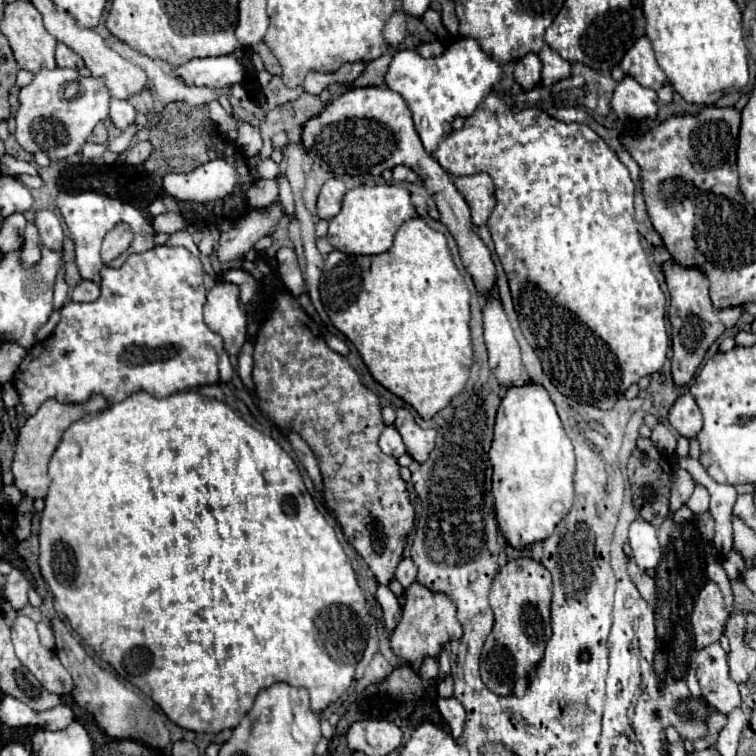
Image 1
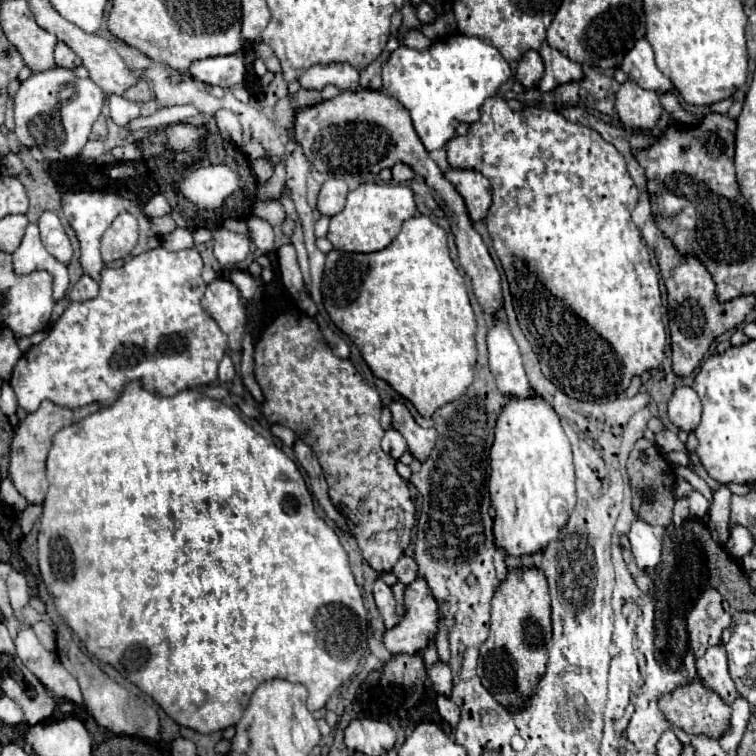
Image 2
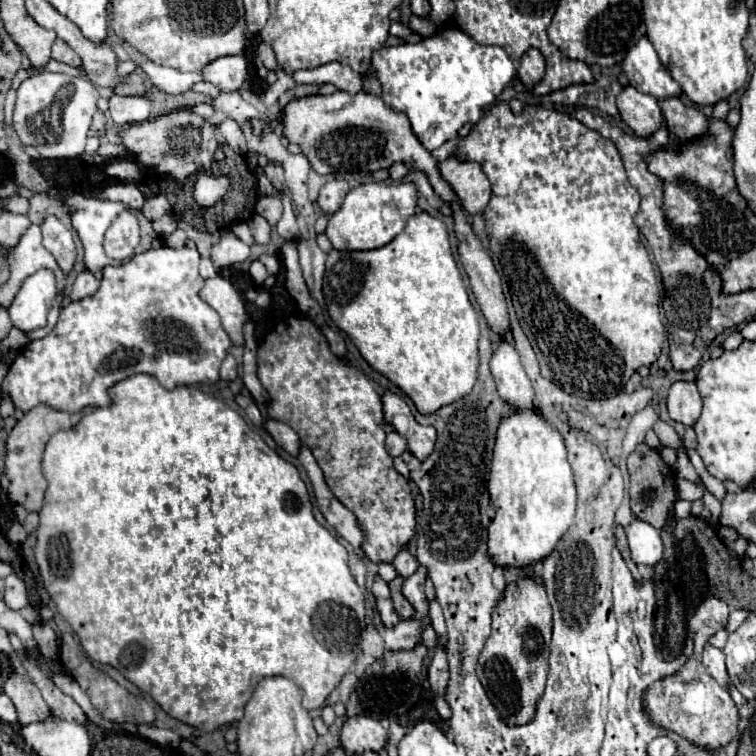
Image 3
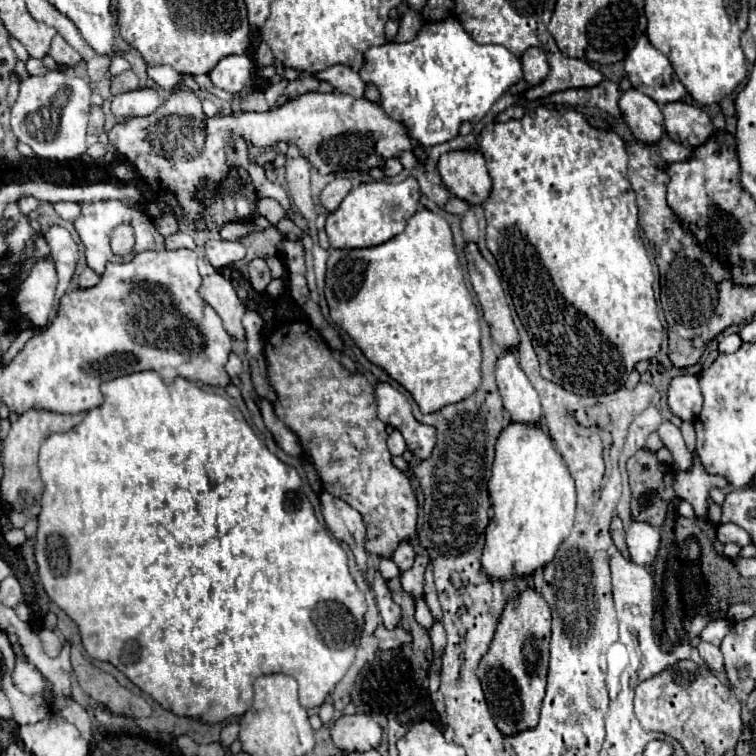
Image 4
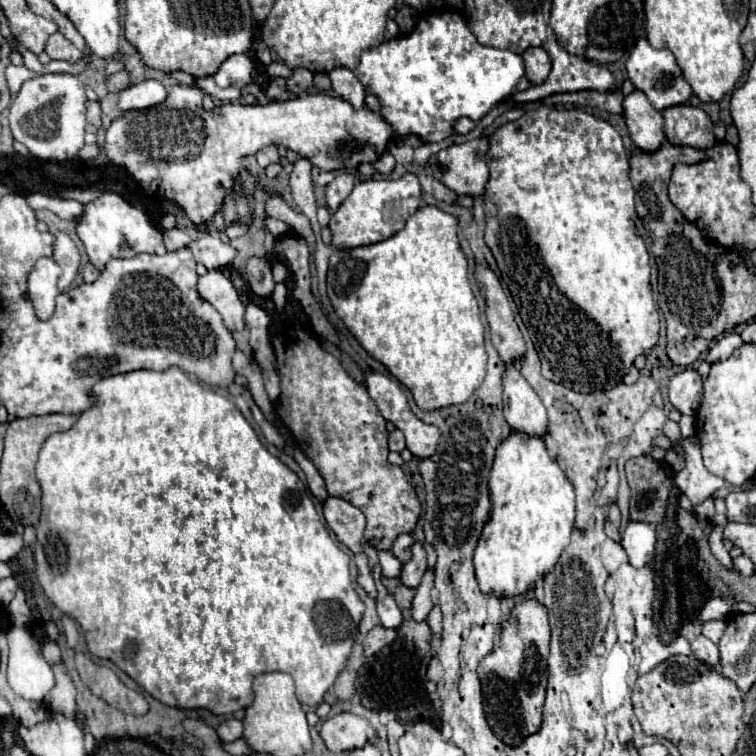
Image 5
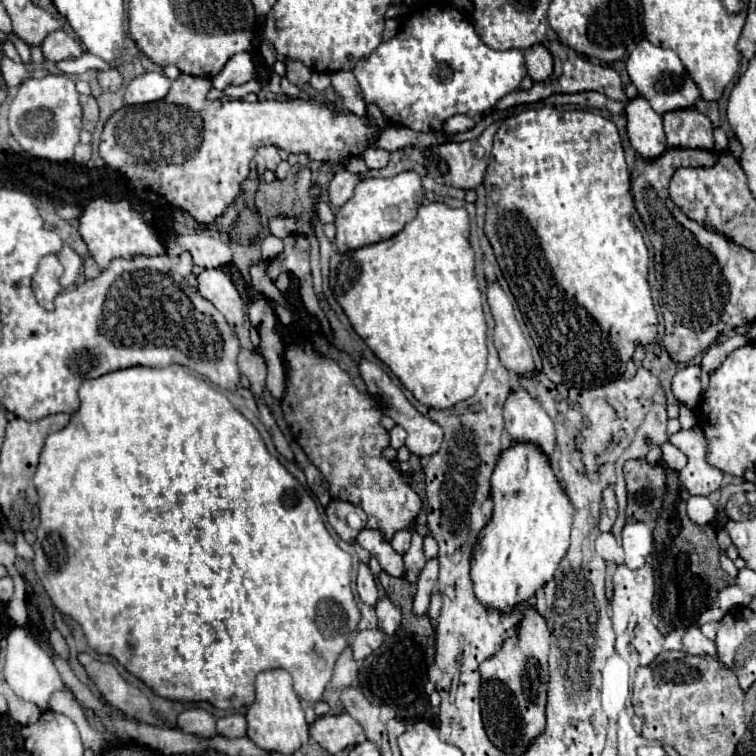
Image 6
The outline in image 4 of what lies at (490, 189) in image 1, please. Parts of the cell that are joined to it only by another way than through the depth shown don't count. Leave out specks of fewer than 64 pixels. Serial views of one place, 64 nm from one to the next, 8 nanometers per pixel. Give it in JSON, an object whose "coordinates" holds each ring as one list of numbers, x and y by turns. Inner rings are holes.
{"coordinates":[[474,148,452,150,440,156,438,172,444,186,470,204,482,204,490,194,490,176,482,152]]}

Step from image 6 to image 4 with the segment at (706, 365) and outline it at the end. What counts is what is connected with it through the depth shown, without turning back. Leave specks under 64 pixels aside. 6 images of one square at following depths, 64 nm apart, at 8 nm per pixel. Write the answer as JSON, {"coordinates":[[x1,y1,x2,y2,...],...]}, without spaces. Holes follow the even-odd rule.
{"coordinates":[[728,334,724,336,720,342,718,342,718,354,730,354,730,352,736,352,740,348,742,340,738,334]]}

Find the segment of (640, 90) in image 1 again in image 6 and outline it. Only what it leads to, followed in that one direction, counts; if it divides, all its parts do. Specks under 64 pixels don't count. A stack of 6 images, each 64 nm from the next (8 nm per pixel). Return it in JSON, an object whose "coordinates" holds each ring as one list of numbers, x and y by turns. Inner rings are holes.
{"coordinates":[[634,98,626,104,628,138,632,148,642,160,660,156,666,148,666,136,662,130,662,116,652,110,644,98]]}

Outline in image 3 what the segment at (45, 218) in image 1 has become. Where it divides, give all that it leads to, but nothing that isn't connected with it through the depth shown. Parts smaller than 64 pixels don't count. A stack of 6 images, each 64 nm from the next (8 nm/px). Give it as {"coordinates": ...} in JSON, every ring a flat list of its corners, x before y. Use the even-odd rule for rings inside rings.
{"coordinates":[[46,216,42,224,42,236,44,236,44,248,52,252,60,270,64,272,64,276,68,276,76,260,76,246,72,234,64,228,64,224,56,216]]}

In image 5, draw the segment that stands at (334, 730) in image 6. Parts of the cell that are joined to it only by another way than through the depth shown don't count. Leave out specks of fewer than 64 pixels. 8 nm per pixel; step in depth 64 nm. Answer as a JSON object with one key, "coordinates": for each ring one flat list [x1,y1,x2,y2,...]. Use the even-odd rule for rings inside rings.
{"coordinates":[[340,712,322,720,318,734,330,752,342,752,362,748,376,732,368,720,350,712]]}

